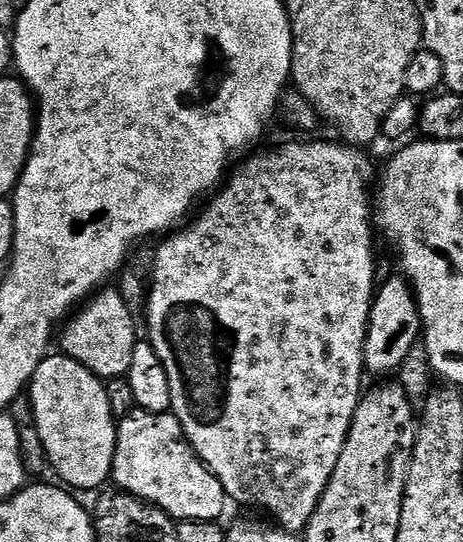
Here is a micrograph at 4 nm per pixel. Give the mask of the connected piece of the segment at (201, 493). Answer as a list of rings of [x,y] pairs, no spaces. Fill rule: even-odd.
[[[136,408],[127,418],[118,422],[115,430],[115,458],[111,468],[111,477],[118,488],[134,497],[140,497],[149,505],[164,509],[176,522],[180,521],[219,521],[222,518],[223,504],[229,498],[221,483],[207,470],[201,458],[195,454],[187,437],[183,434],[181,423],[171,413],[147,413]]]

